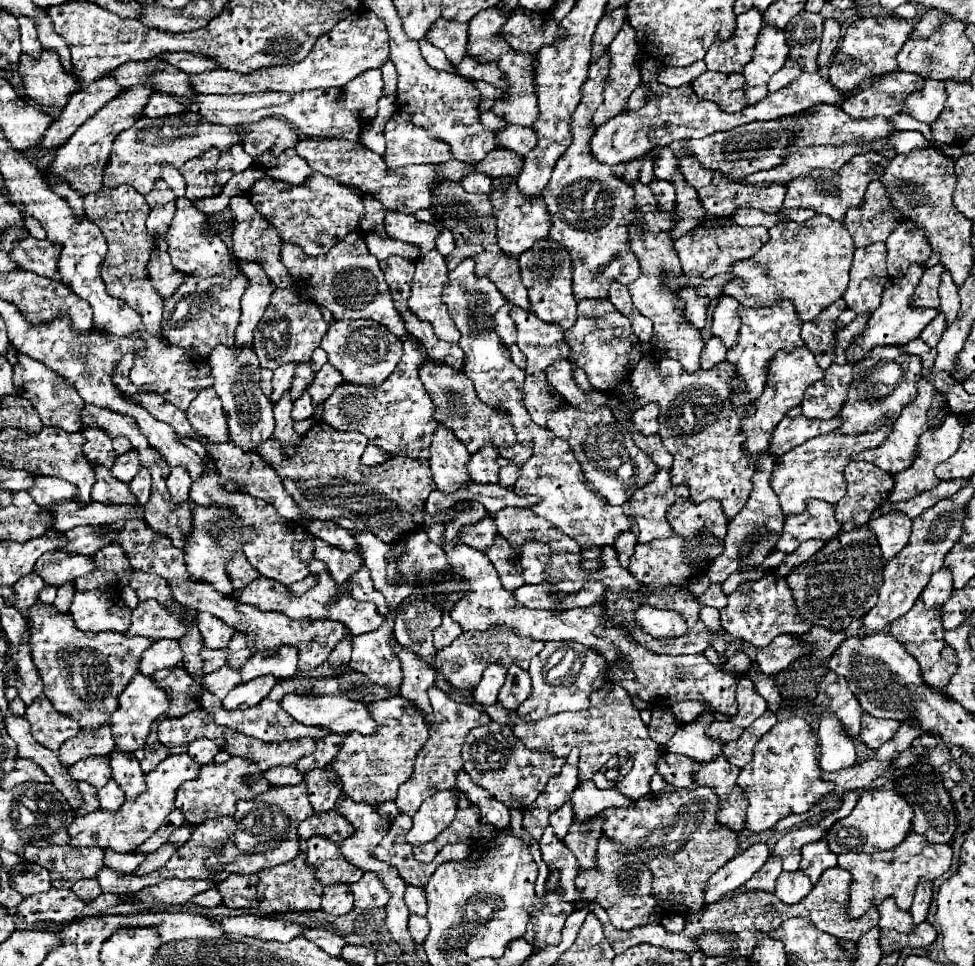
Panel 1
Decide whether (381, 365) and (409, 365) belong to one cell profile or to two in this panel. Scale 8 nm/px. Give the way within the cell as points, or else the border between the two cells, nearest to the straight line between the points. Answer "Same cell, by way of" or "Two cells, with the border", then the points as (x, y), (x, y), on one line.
Two cells, with the border (344, 382), (365, 387), (377, 387), (377, 385), (383, 383), (393, 373), (395, 367), (398, 366), (399, 361), (402, 359), (402, 339)

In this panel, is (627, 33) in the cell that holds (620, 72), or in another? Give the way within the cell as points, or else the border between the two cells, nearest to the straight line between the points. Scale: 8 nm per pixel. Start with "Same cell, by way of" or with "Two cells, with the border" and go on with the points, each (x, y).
Same cell, by way of (625, 59)

